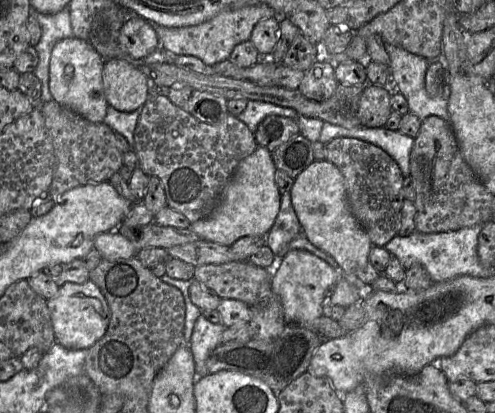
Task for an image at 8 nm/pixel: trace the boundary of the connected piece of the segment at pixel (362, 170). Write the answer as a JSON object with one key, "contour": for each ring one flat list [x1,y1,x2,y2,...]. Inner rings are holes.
{"contour":[[338,137,325,145,326,160,336,165,345,180,349,208,367,232,373,246,384,247,398,234,404,201,404,176,397,162,382,148,352,137]]}

